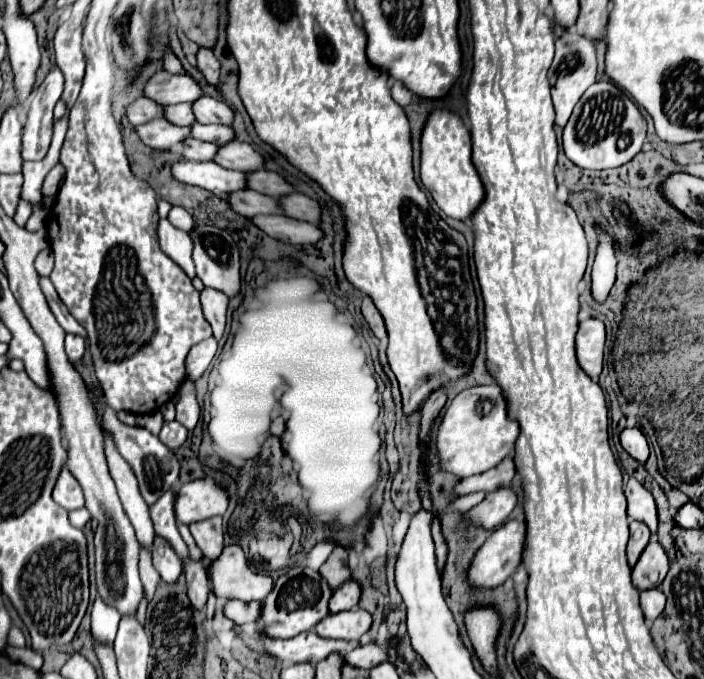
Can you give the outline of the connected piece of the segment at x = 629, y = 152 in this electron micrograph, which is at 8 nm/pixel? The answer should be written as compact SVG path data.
M596 82L592 84L578 104L564 128L564 152L580 168L606 170L618 168L630 162L642 148L646 138L646 120L636 108L636 104L614 84L614 82Z

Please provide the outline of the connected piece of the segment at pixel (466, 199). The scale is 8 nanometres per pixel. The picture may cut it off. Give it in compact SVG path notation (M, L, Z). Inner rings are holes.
M430 110L420 134L420 180L432 194L436 206L450 218L466 220L484 198L484 186L472 164L472 142L468 126L450 110Z

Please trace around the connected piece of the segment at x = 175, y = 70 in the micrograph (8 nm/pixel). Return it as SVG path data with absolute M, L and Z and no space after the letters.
M164 54L164 68L168 70L168 72L172 72L172 74L184 74L186 70L182 68L182 64L180 64L180 60L174 56L174 54Z

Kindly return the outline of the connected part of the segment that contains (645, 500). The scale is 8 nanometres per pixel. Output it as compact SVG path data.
M630 478L624 486L628 498L628 518L644 522L652 532L656 532L658 518L656 518L656 504L652 494L634 478Z

